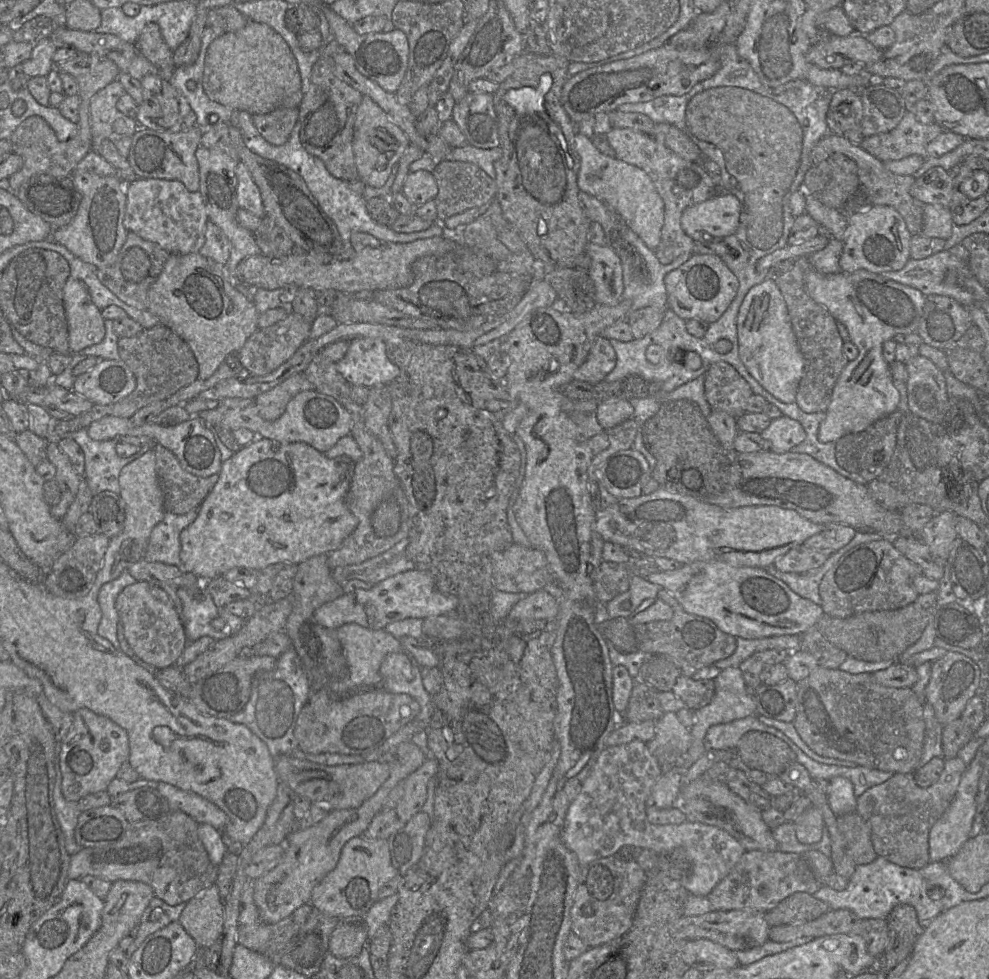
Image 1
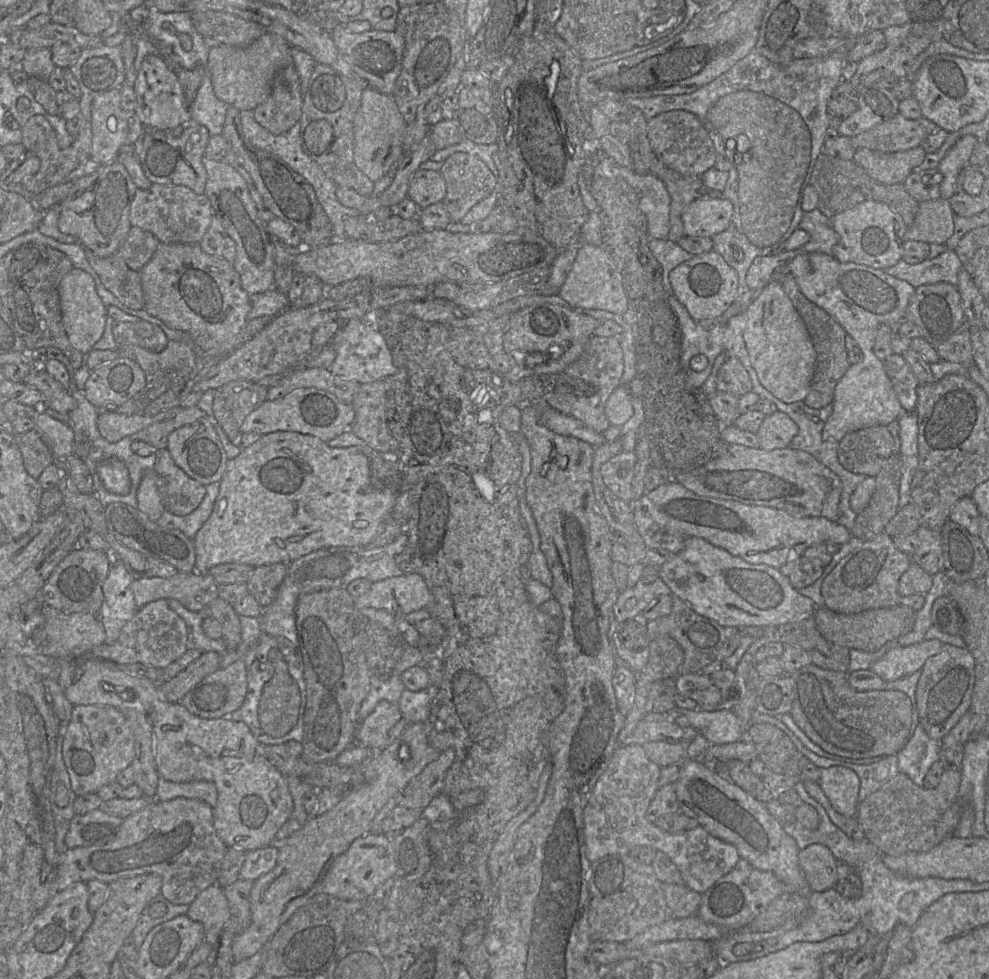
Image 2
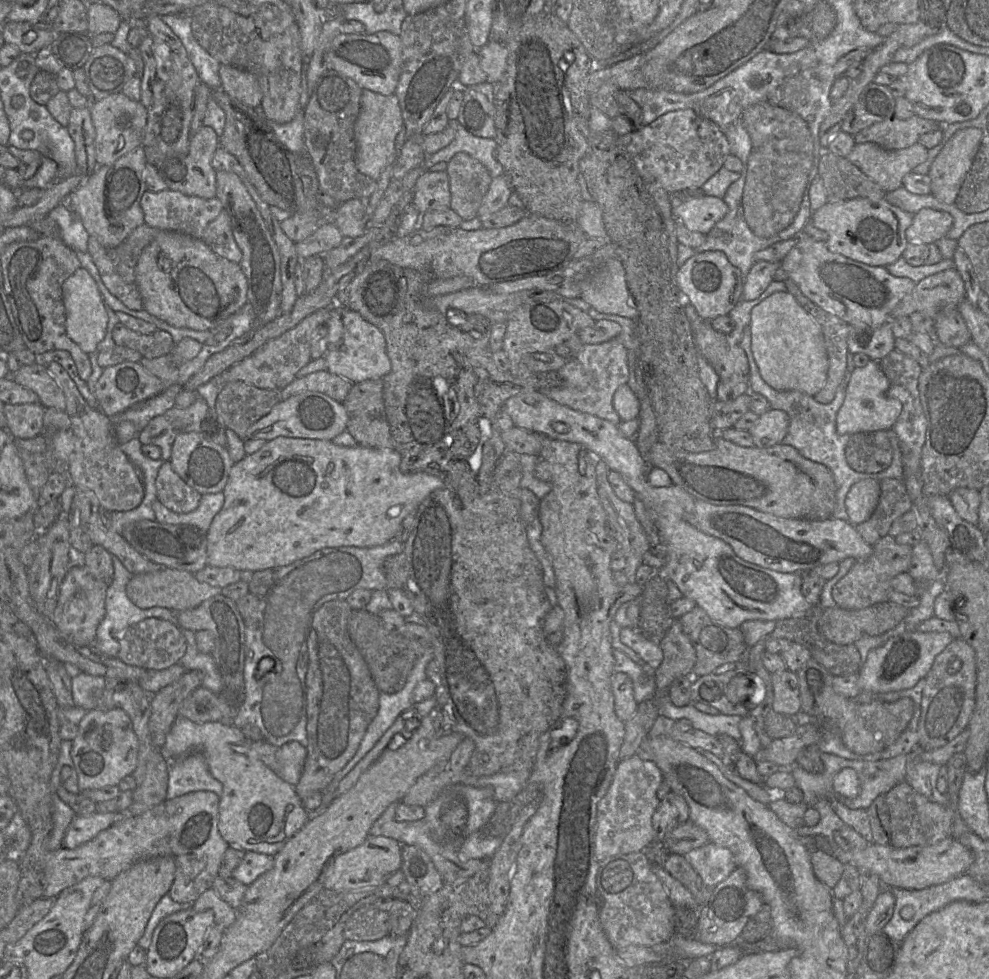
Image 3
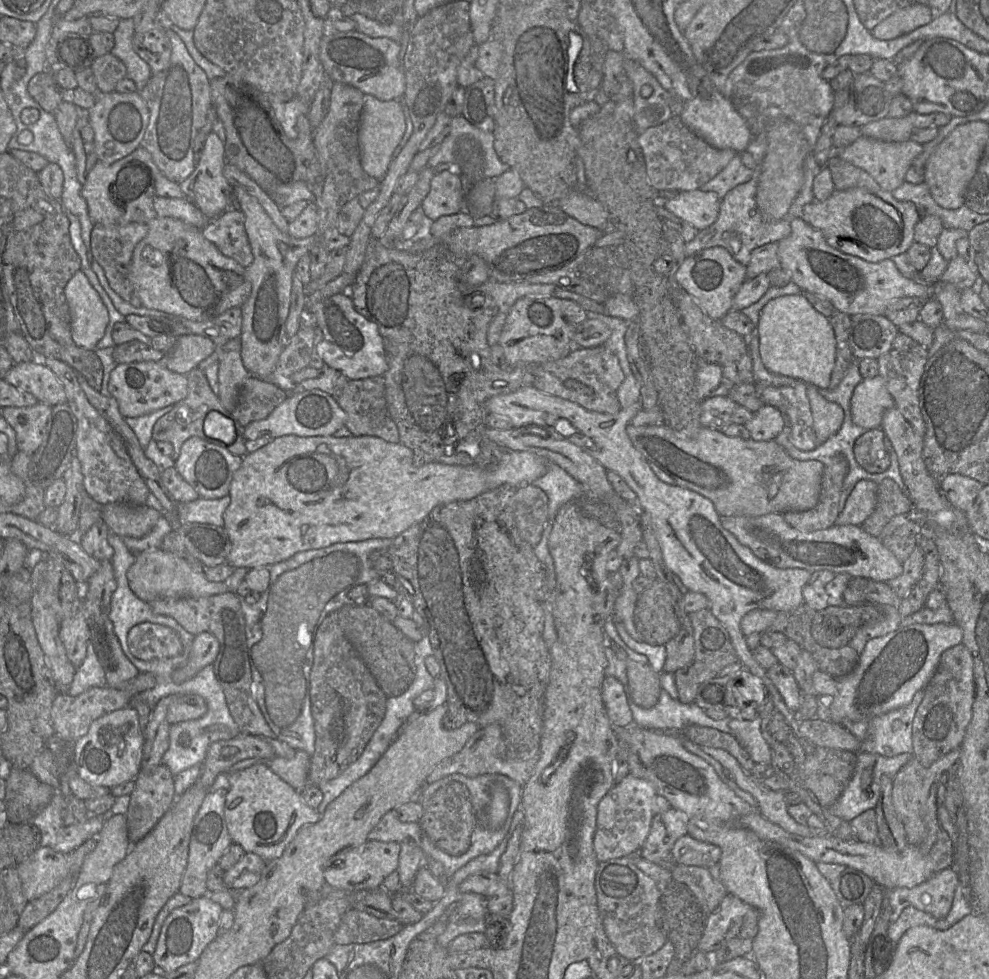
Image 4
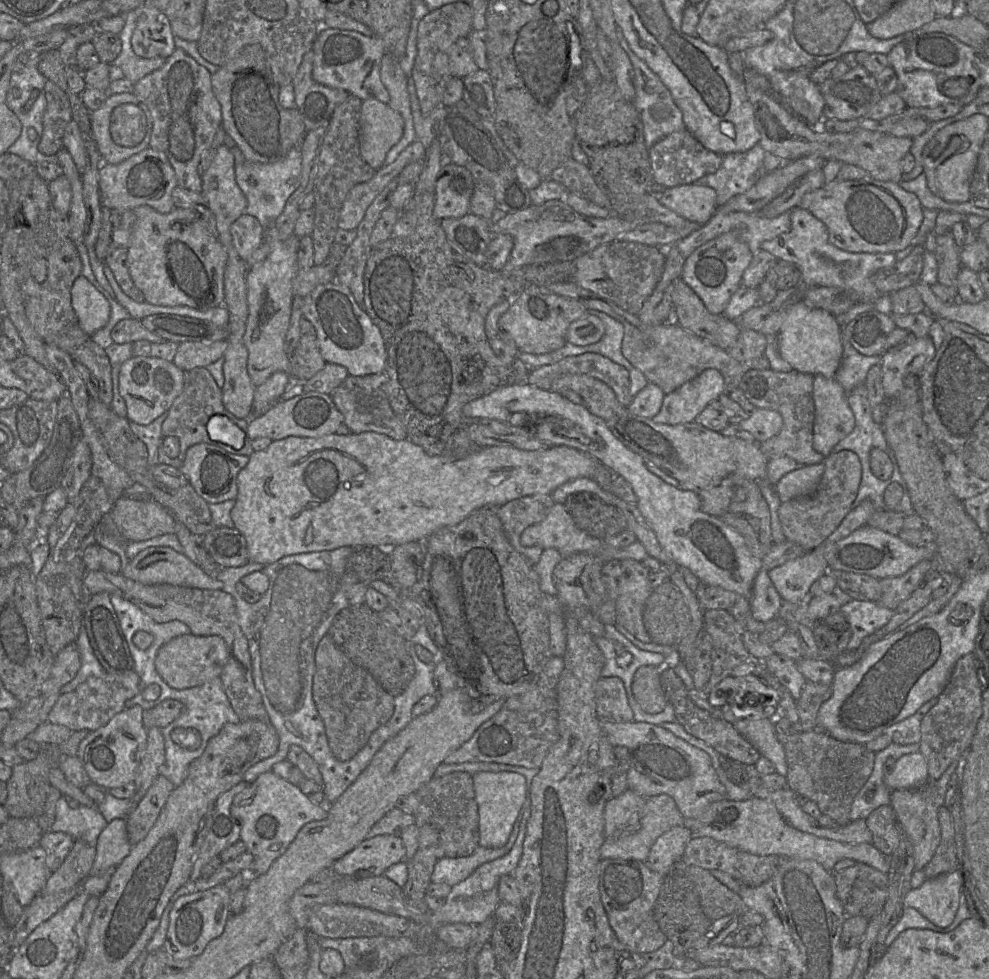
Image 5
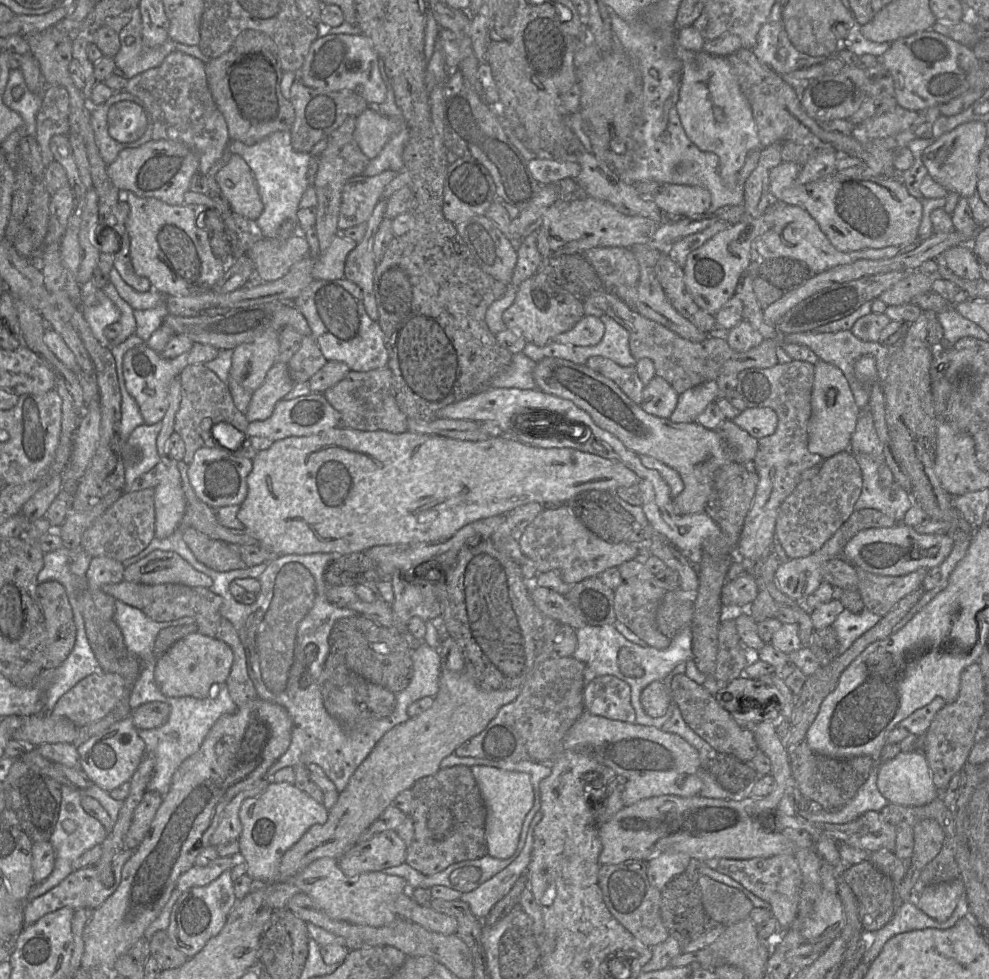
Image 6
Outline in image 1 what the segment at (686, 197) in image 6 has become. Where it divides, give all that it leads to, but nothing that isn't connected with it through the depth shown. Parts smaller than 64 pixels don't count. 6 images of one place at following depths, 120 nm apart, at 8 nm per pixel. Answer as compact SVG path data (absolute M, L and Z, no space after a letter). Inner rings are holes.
M735 195L712 196L687 208L681 226L694 241L722 240L736 232L741 212L741 201Z

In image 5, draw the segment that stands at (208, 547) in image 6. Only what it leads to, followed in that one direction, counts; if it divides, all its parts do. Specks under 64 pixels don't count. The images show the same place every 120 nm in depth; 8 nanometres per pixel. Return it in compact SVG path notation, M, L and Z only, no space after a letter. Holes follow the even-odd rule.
M121 496L116 500L110 514L120 534L128 542L175 534L176 518L151 499Z

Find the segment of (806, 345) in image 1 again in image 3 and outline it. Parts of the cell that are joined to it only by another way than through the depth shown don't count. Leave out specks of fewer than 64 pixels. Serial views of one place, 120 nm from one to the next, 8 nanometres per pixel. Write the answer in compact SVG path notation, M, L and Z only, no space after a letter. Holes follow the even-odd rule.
M788 278L785 282L787 291L820 325L828 361L828 373L824 387L813 397L821 404L830 403L841 384L848 367L849 325L839 317L827 312L807 298L799 287Z

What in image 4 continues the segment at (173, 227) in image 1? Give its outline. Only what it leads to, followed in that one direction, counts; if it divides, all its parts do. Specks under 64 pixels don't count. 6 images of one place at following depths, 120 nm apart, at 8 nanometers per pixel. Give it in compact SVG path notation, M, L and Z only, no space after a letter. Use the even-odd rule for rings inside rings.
M155 196L153 207L157 217L175 218L201 230L210 221L196 205L184 198Z

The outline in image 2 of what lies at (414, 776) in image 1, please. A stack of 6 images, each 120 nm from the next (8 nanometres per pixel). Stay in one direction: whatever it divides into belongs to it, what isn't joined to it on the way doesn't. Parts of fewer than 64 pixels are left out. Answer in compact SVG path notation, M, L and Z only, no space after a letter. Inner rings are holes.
M449 748L430 762L401 791L399 805L423 810L431 800L443 792L445 775L455 758L455 751Z

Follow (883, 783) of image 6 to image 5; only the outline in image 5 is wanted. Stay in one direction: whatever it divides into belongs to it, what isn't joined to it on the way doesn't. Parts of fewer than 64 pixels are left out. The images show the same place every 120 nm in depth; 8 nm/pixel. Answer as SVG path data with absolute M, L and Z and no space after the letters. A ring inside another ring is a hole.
M920 752L902 756L884 781L891 791L915 789L925 785L930 781L926 758Z

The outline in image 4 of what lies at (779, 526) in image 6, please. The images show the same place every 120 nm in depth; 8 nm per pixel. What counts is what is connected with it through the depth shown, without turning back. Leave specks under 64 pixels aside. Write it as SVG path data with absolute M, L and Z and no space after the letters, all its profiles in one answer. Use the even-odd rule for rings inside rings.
M836 455L825 466L818 504L807 511L784 512L784 520L800 531L817 531L835 525L843 481L848 472L848 462L843 455Z

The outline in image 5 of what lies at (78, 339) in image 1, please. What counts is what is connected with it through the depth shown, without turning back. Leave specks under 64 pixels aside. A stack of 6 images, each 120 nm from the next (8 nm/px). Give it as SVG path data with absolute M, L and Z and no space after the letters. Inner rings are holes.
M82 274L71 288L72 307L81 329L92 336L109 321L111 307L107 298Z

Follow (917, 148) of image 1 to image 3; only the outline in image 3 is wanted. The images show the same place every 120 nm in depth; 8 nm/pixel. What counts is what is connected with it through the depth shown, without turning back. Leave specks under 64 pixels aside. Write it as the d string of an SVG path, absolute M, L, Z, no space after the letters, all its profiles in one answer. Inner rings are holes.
M918 115L909 119L893 116L863 129L853 137L856 144L871 142L886 150L898 150L914 145L921 135L941 127L940 123Z

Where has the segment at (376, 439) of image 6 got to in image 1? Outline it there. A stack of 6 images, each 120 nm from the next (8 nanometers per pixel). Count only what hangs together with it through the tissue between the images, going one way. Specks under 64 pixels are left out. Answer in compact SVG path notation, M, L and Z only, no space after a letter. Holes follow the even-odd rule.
M256 437L222 462L219 480L199 506L196 520L181 532L180 556L184 572L210 581L223 577L233 568L261 571L277 563L299 565L312 557L335 551L358 524L345 503L355 465L348 456L329 459L304 442L283 444Z

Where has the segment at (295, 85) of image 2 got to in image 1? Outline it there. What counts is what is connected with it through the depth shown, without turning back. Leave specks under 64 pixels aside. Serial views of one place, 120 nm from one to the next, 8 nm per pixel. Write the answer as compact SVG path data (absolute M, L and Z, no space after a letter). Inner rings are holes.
M279 107L266 114L252 115L253 123L261 136L270 144L285 144L298 122L299 109Z

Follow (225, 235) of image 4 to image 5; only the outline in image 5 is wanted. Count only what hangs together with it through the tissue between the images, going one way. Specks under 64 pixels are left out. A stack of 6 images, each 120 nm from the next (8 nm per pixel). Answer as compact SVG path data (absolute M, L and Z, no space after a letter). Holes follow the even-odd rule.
M242 214L230 226L232 244L239 257L246 261L260 246L265 228L249 214Z

